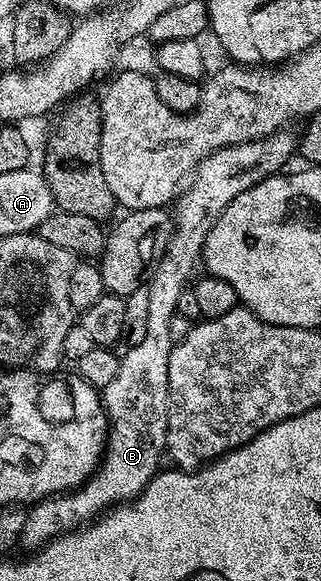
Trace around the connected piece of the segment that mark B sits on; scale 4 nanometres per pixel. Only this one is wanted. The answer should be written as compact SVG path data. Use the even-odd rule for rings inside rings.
M281 129L264 139L254 139L250 143L235 143L218 149L206 156L192 172L186 186L174 200L176 211L174 210L172 221L172 236L168 239L166 249L156 260L153 273L146 284L150 297L142 341L138 345L127 348L120 355L118 373L114 377L114 381L110 381L110 385L106 385L102 389L104 411L108 414L108 441L104 449L104 458L100 460L100 466L96 468L95 473L81 487L76 487L72 491L61 491L59 495L51 495L50 498L42 499L39 503L31 504L27 508L25 525L22 527L19 540L23 546L28 546L28 549L39 549L56 536L91 523L109 507L135 499L141 489L161 470L160 455L162 459L166 451L164 442L168 432L168 370L170 369L170 353L174 346L170 339L170 321L177 314L178 297L182 294L182 289L193 282L192 270L201 262L210 229L216 224L218 217L226 209L226 205L230 205L230 201L234 201L234 197L238 197L238 193L246 193L246 189L250 189L261 179L267 179L268 176L277 174L283 168L280 166L291 155L295 156L297 151L297 136L295 134L292 136L288 129Z

